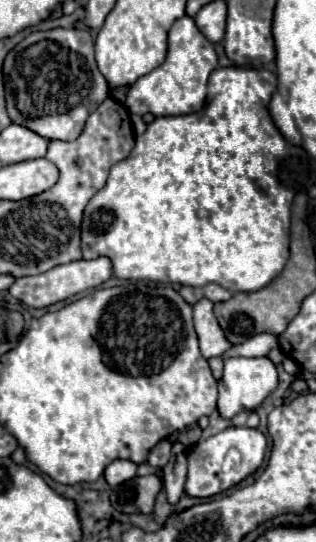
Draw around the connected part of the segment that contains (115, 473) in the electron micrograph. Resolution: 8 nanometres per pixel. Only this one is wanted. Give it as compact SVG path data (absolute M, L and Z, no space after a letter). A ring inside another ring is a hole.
M114 460L114 464L110 464L104 472L106 482L116 488L128 480L132 480L136 476L136 464L130 464L130 460Z

